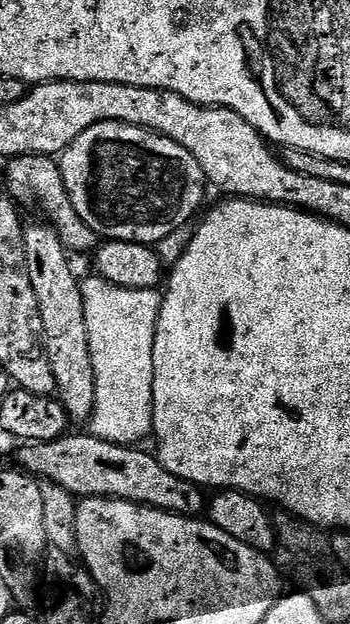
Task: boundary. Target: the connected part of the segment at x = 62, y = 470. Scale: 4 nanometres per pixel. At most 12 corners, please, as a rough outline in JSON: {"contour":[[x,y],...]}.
{"contour":[[92,435],[33,443],[22,470],[77,499],[183,517],[202,486],[152,452]]}

